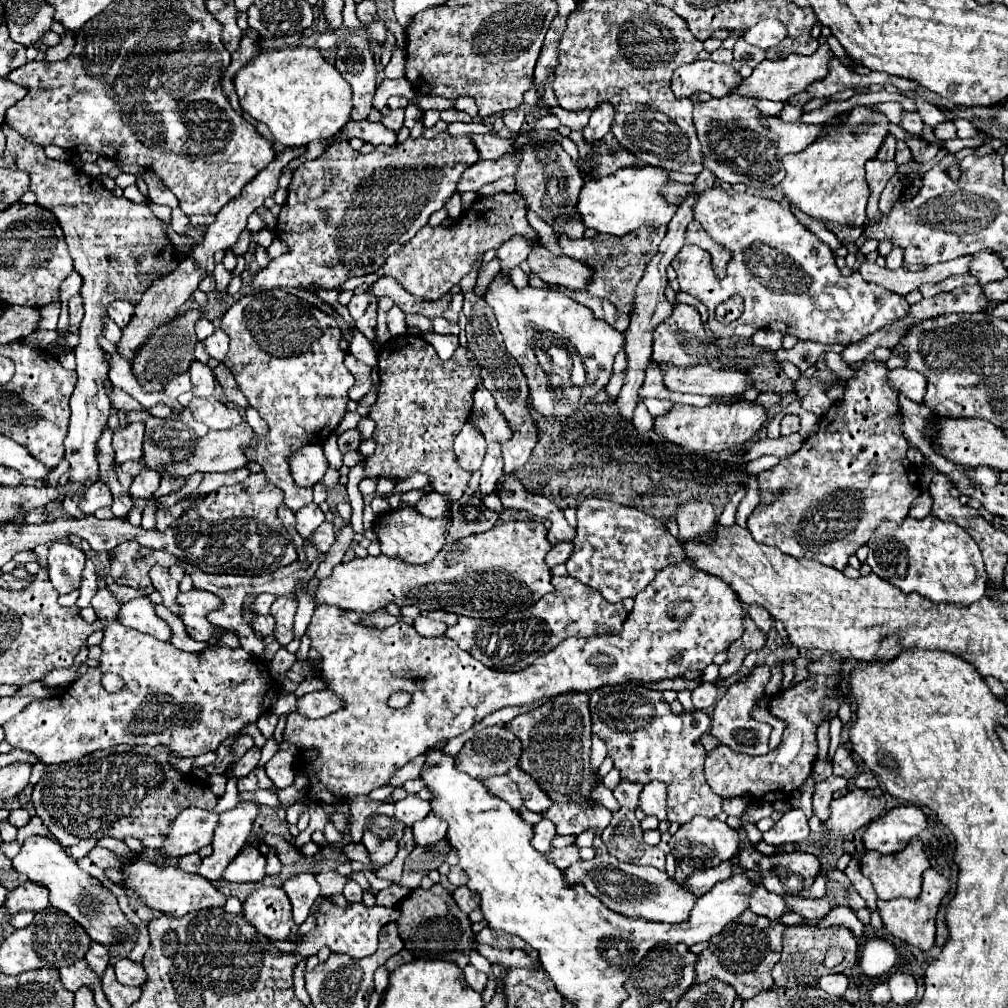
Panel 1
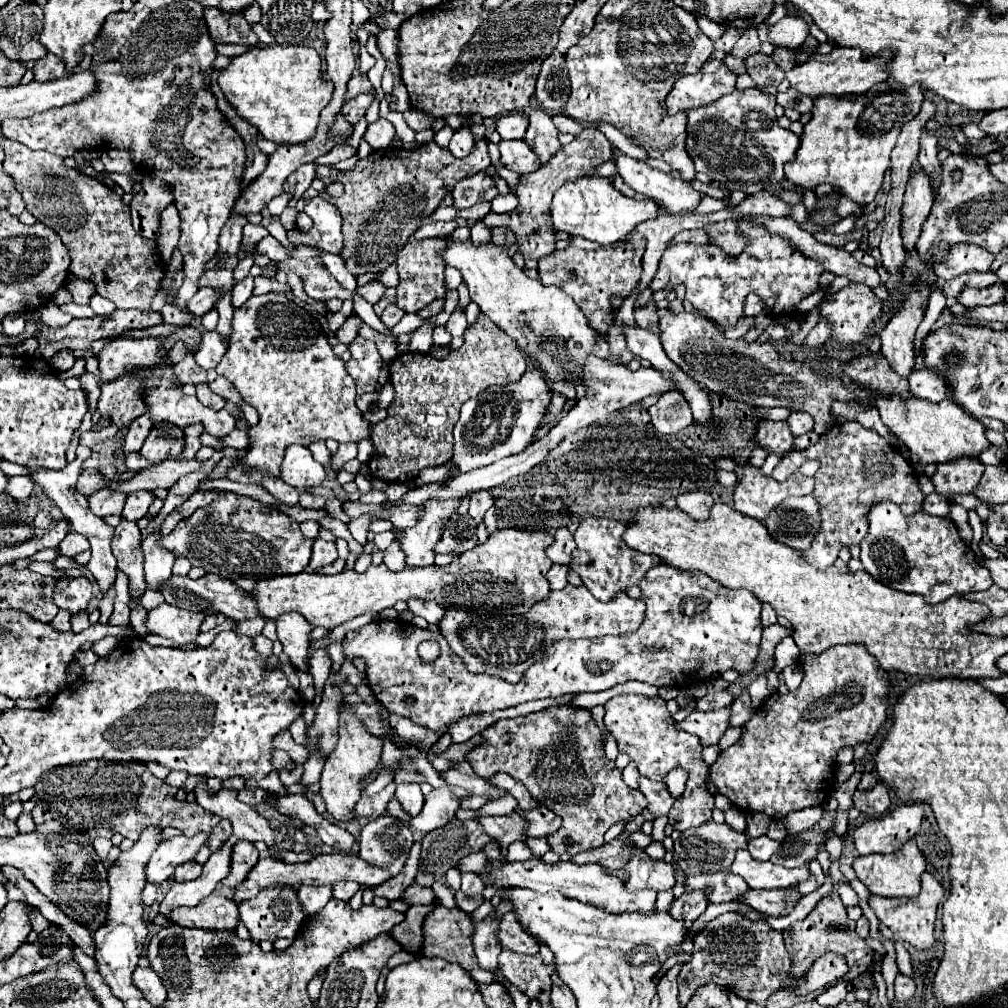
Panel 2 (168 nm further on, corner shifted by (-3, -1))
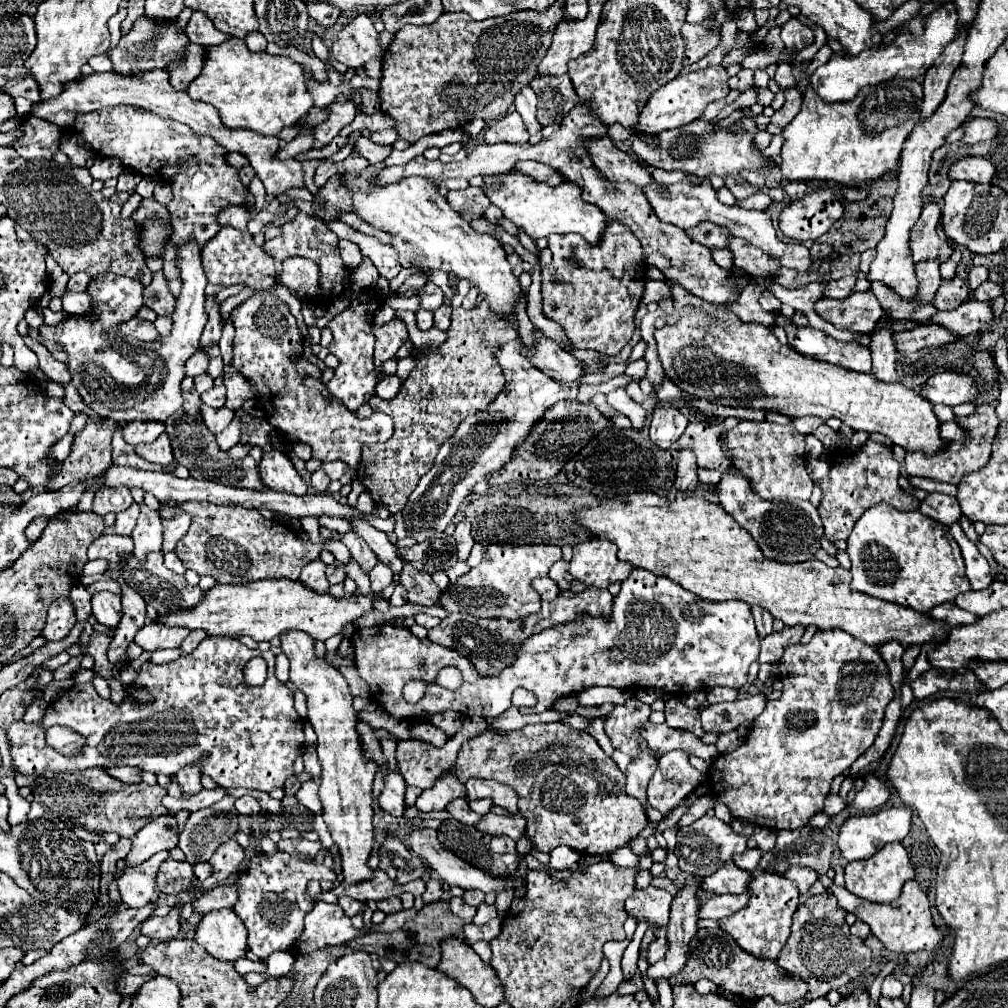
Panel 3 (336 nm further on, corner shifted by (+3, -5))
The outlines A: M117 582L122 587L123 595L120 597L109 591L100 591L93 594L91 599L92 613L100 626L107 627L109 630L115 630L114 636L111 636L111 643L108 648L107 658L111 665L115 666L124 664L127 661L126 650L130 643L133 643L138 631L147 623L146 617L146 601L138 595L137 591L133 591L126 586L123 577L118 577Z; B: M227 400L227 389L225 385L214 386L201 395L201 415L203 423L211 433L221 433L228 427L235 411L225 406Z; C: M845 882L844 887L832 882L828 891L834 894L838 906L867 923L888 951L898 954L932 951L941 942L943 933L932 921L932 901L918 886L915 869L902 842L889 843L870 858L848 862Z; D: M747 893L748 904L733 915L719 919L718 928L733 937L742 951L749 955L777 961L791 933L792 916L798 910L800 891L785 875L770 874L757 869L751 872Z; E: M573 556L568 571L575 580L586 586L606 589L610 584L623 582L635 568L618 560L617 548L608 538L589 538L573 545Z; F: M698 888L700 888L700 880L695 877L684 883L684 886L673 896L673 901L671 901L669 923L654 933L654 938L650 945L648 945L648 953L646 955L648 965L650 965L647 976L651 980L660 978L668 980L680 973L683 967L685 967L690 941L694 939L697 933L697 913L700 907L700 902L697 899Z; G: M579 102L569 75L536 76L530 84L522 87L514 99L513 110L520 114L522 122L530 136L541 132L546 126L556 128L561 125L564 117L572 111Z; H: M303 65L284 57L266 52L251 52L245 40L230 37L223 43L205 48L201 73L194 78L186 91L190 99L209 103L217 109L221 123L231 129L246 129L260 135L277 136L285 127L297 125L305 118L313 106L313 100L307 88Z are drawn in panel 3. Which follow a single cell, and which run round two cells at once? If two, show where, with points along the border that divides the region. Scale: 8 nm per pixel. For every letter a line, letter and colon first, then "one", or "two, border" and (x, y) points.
A: two, border (121, 597), (122, 614), (115, 630)
B: two, border (201, 402), (213, 408), (224, 406)
C: two, border (914, 880), (909, 879), (901, 887), (899, 895), (889, 902), (867, 900), (843, 887)
D: one
E: one
F: two, border (666, 926), (666, 949), (663, 956), (650, 966)
G: two, border (529, 84), (536, 96), (535, 119), (543, 127)
H: one

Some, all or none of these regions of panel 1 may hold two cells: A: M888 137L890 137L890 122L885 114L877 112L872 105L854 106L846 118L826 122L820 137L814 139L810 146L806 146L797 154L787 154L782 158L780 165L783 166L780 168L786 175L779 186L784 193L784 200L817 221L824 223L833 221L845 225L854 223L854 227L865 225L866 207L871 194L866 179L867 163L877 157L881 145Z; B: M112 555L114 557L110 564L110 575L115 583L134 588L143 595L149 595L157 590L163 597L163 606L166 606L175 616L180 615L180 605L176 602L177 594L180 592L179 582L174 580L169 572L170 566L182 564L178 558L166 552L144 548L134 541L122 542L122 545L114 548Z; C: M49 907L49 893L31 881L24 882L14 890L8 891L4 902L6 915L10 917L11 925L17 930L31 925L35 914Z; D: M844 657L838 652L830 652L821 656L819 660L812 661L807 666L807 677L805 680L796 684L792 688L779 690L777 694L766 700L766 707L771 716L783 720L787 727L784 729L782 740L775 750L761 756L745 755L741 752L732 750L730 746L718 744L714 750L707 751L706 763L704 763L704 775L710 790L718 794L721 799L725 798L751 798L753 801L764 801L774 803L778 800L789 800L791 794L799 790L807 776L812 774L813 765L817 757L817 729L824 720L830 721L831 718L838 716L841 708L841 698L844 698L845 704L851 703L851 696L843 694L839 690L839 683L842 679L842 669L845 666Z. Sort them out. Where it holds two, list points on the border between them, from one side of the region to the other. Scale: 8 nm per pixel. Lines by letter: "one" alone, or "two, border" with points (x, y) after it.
A: one
B: two, border (168, 567), (156, 563), (148, 571), (147, 575), (155, 589)
C: two, border (35, 913), (27, 909), (19, 911), (10, 917)
D: one

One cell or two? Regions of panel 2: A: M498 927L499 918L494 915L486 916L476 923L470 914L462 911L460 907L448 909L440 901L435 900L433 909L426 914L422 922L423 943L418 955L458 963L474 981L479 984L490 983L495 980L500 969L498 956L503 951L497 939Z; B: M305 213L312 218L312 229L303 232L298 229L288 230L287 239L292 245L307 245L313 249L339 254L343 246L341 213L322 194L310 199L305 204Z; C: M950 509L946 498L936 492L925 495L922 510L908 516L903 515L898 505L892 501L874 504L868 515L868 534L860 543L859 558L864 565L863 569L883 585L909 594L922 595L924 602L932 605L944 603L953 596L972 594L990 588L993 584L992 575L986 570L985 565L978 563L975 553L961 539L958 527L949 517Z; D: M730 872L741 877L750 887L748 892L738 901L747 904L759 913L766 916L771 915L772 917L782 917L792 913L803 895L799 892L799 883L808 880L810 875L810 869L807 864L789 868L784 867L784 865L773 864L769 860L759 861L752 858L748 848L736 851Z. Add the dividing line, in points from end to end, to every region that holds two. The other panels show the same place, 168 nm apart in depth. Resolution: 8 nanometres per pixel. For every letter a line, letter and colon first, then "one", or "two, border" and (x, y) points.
A: two, border (474, 922), (471, 940), (476, 962), (483, 969), (490, 971), (494, 978)
B: one
C: two, border (921, 511), (924, 510), (928, 514), (941, 517), (948, 516)
D: two, border (797, 887), (773, 888), (750, 888)

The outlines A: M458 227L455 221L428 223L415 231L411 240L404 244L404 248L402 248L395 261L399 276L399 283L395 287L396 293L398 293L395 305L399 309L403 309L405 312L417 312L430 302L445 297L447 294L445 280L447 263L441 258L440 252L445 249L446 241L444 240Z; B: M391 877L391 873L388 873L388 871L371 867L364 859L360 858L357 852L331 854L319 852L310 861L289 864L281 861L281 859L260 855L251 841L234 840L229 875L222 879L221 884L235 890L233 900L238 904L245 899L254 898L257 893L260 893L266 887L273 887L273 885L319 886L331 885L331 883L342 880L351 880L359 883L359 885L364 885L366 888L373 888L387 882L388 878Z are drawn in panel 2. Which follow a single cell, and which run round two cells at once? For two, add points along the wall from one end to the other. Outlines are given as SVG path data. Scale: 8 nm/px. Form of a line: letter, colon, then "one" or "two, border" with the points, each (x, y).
A: two, border (411, 240), (431, 236), (439, 236), (443, 240)
B: two, border (260, 855), (243, 881), (234, 889)

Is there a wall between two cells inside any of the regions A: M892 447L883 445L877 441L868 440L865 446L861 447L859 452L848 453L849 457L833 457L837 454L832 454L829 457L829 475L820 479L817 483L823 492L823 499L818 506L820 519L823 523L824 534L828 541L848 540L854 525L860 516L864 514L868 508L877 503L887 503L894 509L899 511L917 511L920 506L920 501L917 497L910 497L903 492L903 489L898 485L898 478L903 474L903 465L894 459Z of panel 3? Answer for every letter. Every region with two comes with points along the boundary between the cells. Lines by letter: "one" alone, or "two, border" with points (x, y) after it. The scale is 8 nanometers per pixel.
A: one

